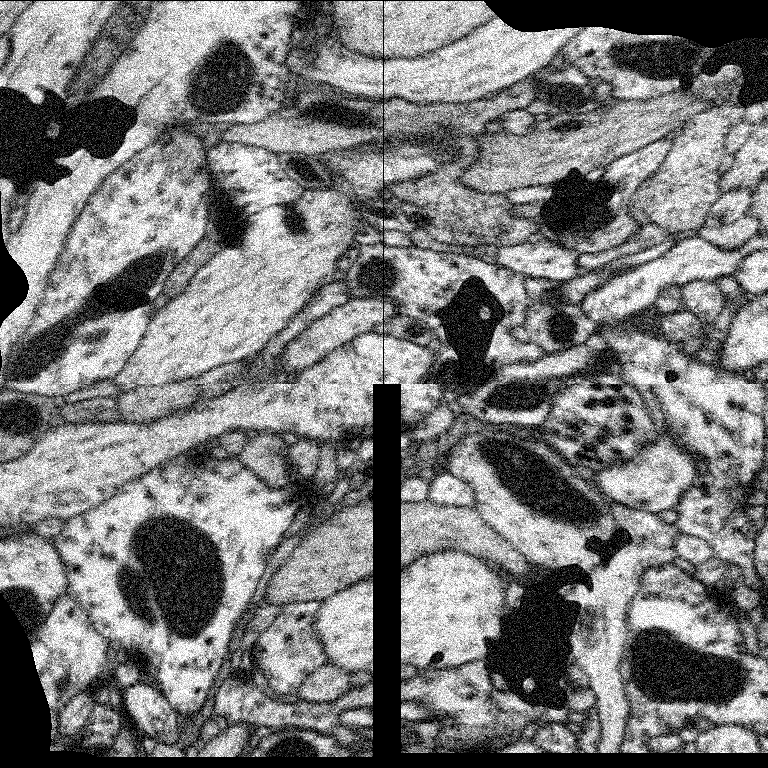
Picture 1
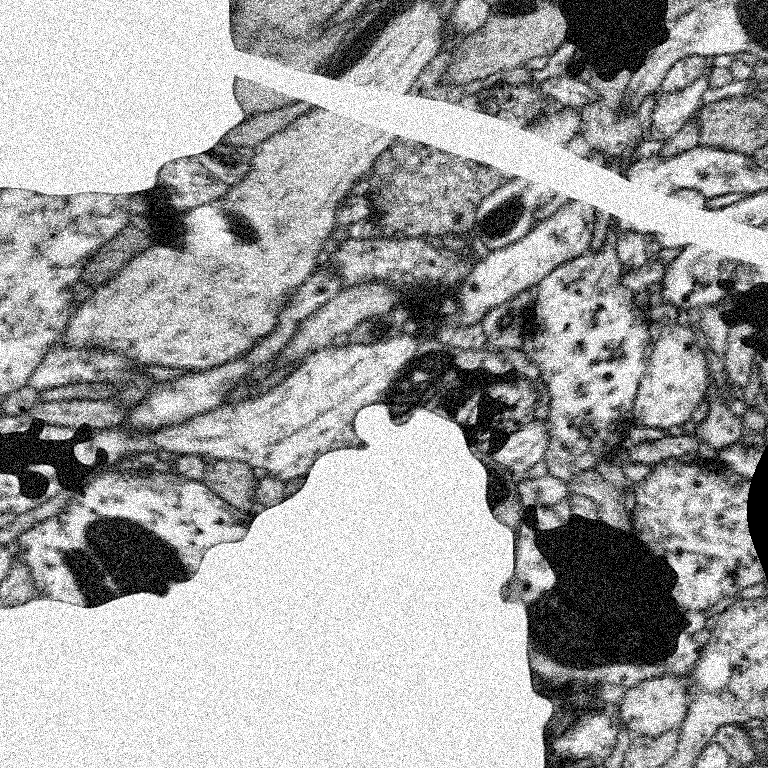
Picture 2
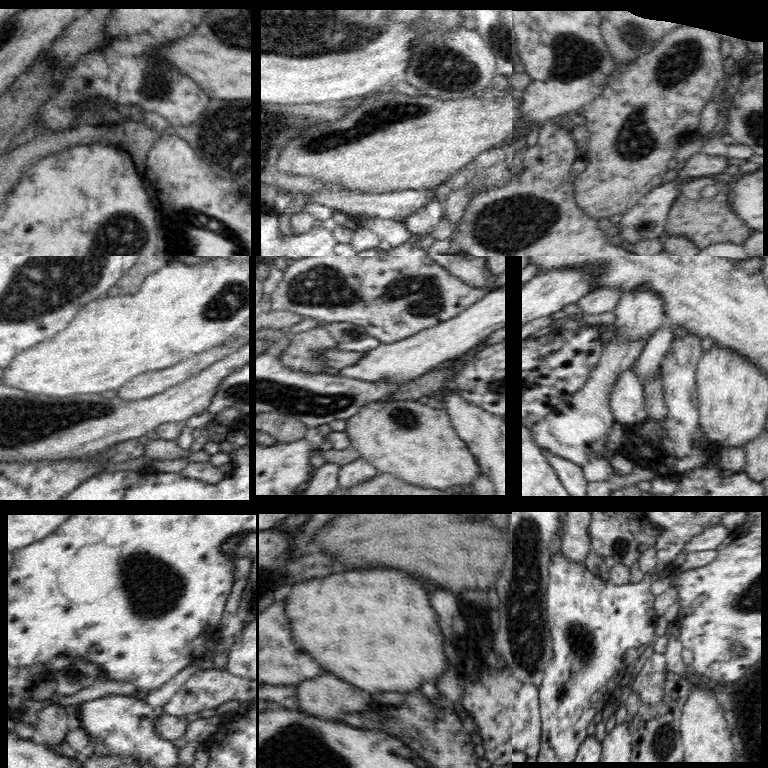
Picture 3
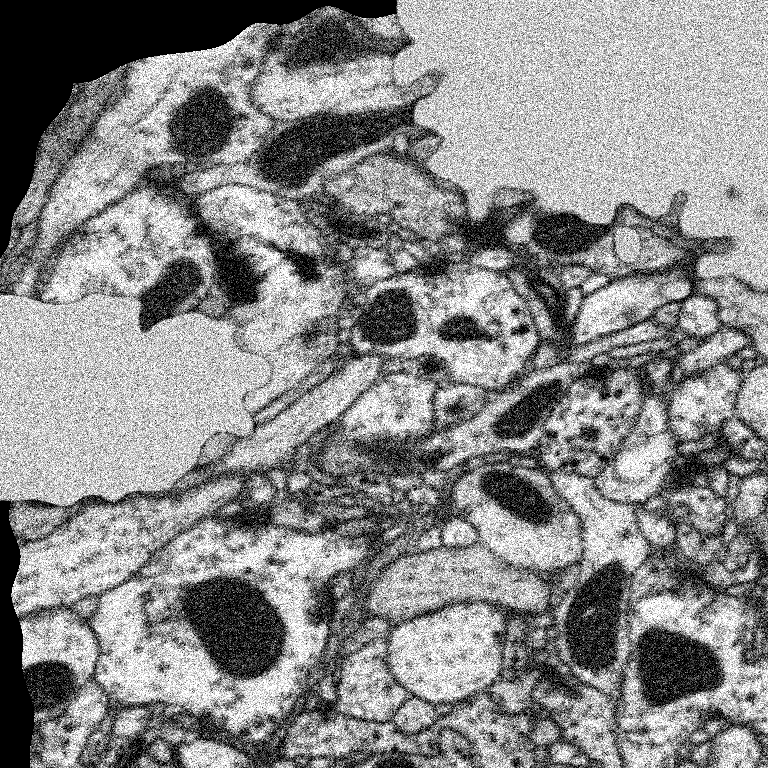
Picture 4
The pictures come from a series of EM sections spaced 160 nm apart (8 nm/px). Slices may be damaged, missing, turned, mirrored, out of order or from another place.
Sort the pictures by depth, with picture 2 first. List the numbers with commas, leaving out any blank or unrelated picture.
2, 1, 4, 3

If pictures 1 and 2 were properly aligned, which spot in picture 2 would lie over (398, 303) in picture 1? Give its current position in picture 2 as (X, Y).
(363, 306)

